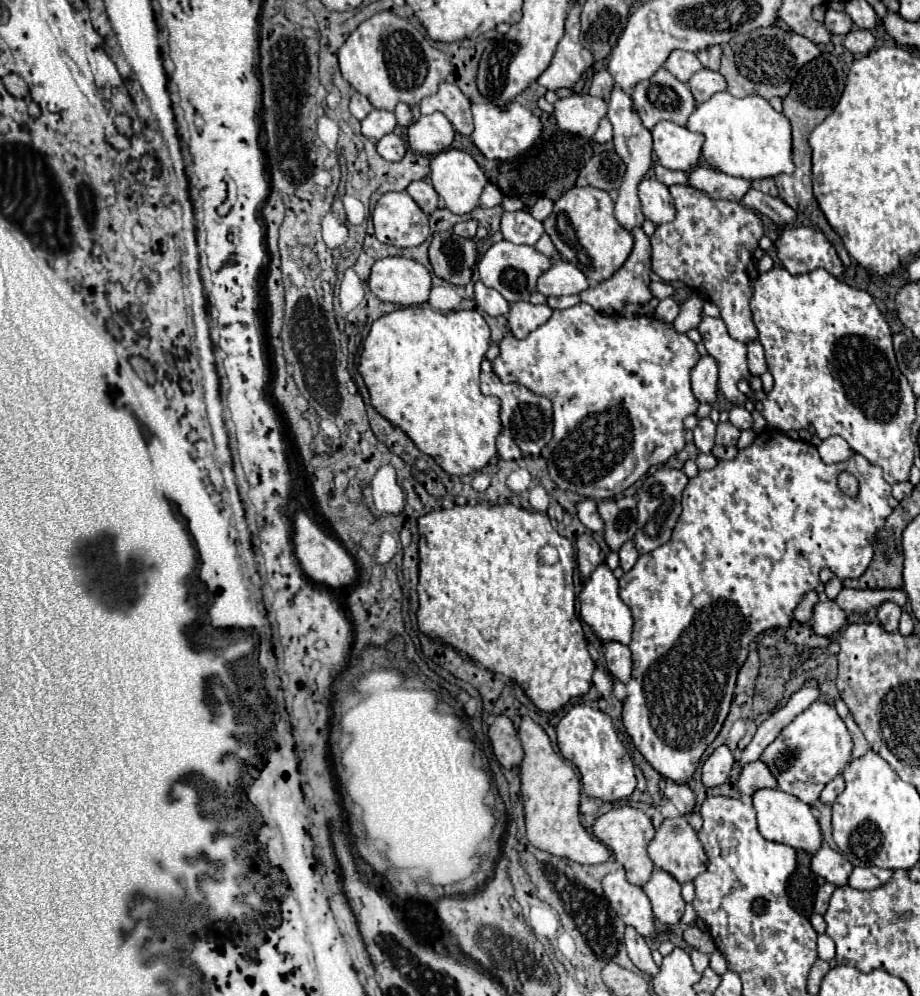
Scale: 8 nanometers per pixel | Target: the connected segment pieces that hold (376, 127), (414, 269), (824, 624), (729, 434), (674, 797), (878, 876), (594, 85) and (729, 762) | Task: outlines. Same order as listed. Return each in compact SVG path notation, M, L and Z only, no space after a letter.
M372 109L370 115L362 121L362 133L372 139L374 143L380 141L384 135L392 133L396 127L396 117L392 111L380 111Z
M384 257L372 265L368 285L380 301L412 307L428 301L432 277L430 271L418 261L404 257Z
M834 601L818 603L814 607L812 629L816 635L824 635L824 637L836 635L844 625L846 625L846 613Z
M718 423L716 431L716 445L736 445L740 431L732 423Z
M666 781L664 795L668 797L668 801L672 801L676 805L680 815L690 815L694 811L694 807L696 807L694 791L688 785L678 785L674 781Z
M854 867L852 875L848 877L848 885L860 891L866 891L866 889L870 891L888 883L888 879L892 879L892 873L894 871L878 869L878 867Z
M602 69L602 71L598 71L598 73L592 77L592 83L590 83L590 95L592 95L592 97L602 97L602 99L608 101L608 99L610 99L612 87L614 87L612 75L610 75L606 69Z
M720 745L702 765L702 781L706 787L718 787L728 781L732 765L736 763L732 751L726 745Z

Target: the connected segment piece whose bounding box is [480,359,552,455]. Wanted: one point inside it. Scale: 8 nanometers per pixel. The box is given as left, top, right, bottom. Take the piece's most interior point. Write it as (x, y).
(526, 416)

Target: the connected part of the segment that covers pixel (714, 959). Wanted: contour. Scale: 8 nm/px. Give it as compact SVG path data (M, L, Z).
M714 951L710 955L710 969L714 969L718 975L724 975L724 971L728 971L728 961L720 951Z

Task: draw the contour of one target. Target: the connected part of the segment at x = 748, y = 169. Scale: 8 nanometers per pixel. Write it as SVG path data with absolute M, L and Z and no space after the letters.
M720 91L694 109L686 127L704 135L702 155L706 163L726 175L756 181L794 171L790 121L758 95L738 99L728 91Z

